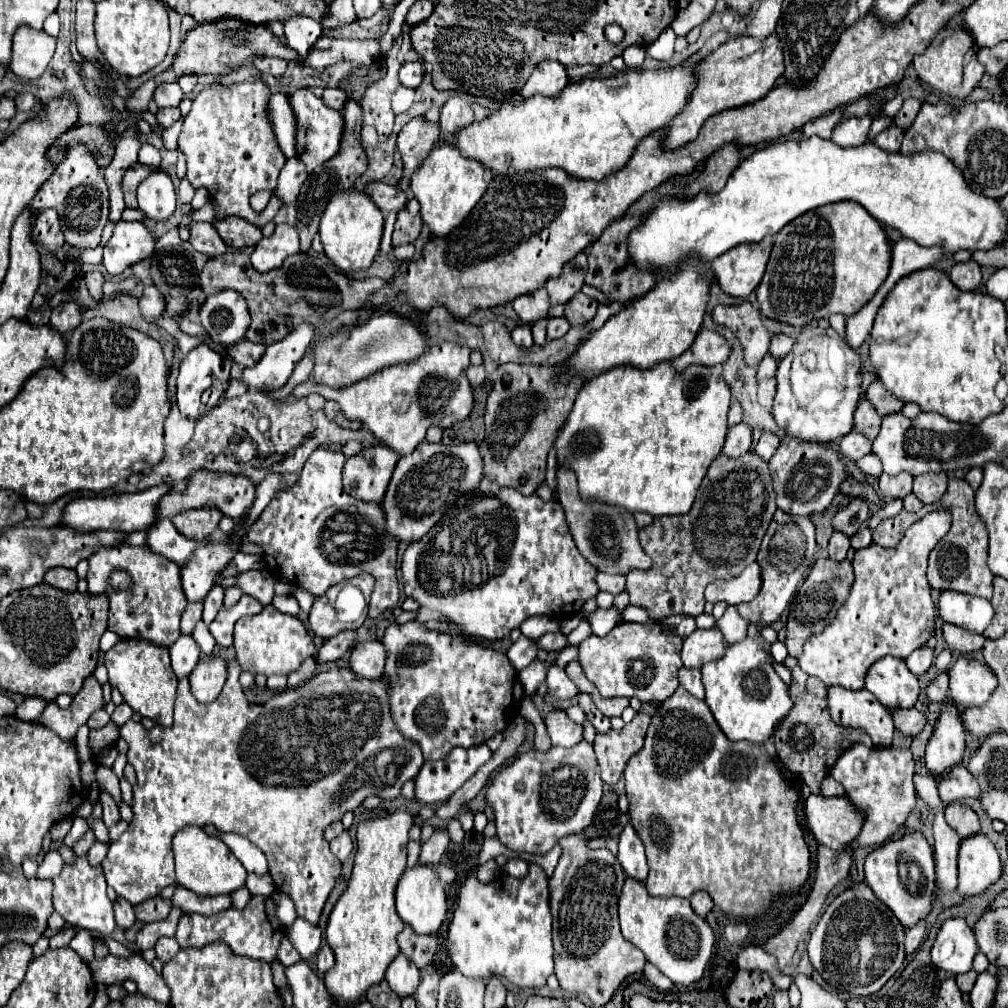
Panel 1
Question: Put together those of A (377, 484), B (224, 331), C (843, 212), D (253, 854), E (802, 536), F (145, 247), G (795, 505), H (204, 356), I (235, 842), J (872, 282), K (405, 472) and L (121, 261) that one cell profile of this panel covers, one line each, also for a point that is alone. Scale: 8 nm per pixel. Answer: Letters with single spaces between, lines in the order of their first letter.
A
B
C J
D I
E
F L
G
H
K

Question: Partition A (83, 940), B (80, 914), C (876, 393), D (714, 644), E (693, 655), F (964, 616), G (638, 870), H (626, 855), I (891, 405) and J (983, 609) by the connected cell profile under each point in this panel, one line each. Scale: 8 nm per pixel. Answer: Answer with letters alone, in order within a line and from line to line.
A
B
C I
D E
F J
G H

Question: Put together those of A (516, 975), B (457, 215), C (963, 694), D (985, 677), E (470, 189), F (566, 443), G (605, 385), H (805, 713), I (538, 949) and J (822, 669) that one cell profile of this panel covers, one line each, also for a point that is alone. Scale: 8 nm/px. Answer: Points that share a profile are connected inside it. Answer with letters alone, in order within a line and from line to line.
A I
B E
C D
F G
H
J

